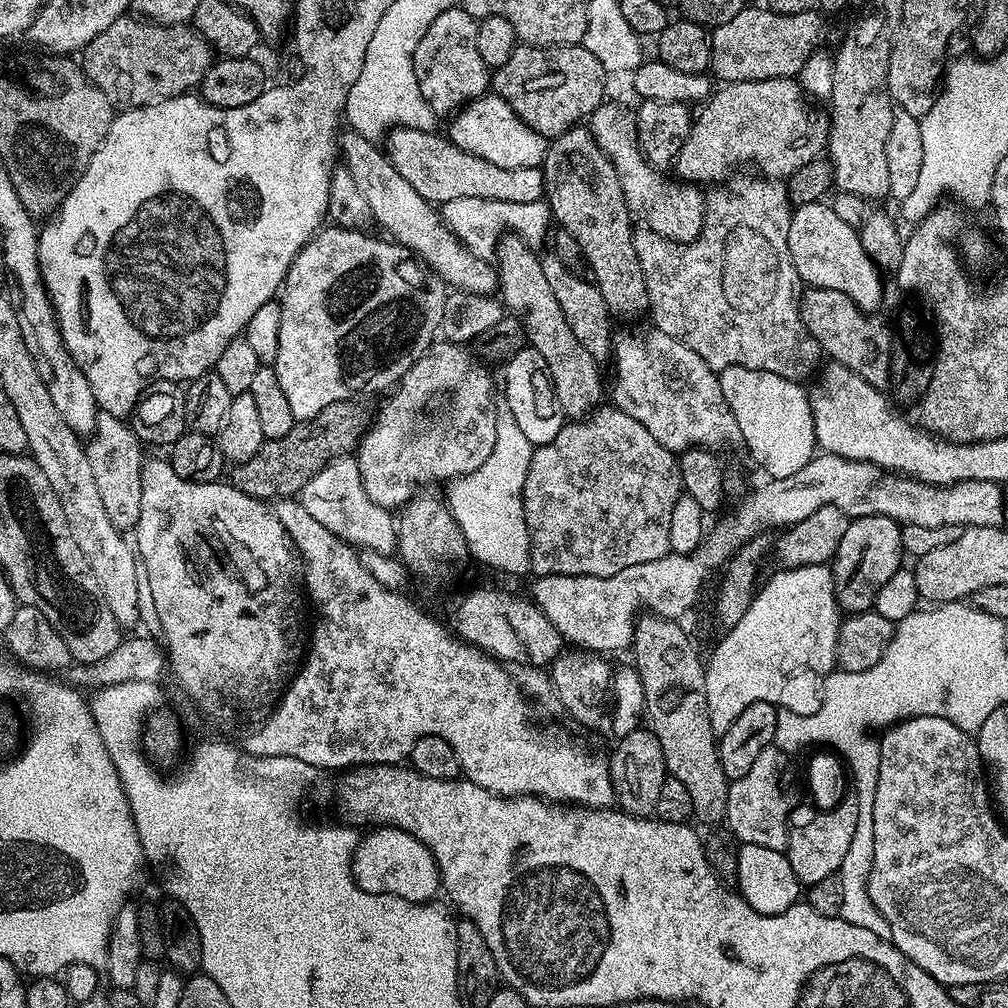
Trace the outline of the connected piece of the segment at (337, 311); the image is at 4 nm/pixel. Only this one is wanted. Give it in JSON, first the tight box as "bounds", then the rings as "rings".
{"bounds":[274,227,446,422],"rings":[[[321,227],[296,255],[284,280],[279,297],[282,330],[278,330],[278,358],[274,367],[298,422],[314,418],[314,414],[339,400],[355,400],[363,397],[363,392],[391,389],[437,339],[446,295],[444,281],[410,249],[366,233],[354,228]]]}

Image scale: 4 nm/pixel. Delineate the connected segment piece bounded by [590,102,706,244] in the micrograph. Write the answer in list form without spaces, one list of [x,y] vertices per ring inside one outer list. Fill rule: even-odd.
[[[601,103],[590,117],[590,131],[600,149],[610,158],[622,182],[622,194],[628,203],[628,211],[645,229],[675,240],[677,244],[688,244],[700,236],[706,215],[706,196],[695,184],[679,179],[667,180],[663,171],[651,167],[640,151],[640,139],[636,133],[636,118],[633,109],[620,104]]]

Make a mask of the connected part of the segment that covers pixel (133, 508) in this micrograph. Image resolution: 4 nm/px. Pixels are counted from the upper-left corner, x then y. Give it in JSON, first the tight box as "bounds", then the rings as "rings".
{"bounds":[86,411,146,530],"rings":[[[97,411],[96,430],[87,441],[86,451],[90,458],[90,470],[94,470],[94,482],[98,482],[98,494],[102,494],[102,506],[106,506],[110,522],[121,530],[135,529],[138,514],[142,510],[142,470],[146,459],[145,453],[140,453],[140,441],[132,435],[131,427],[123,419],[111,416],[109,412]]]}

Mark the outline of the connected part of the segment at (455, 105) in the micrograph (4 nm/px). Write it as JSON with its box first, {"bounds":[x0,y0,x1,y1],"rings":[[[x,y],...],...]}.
{"bounds":[414,6,490,114],"rings":[[[462,6],[442,10],[430,22],[430,30],[422,34],[418,50],[414,50],[414,78],[418,78],[422,98],[437,114],[455,113],[489,91],[490,69],[482,62],[482,54],[478,54],[477,38],[478,22]]]}

